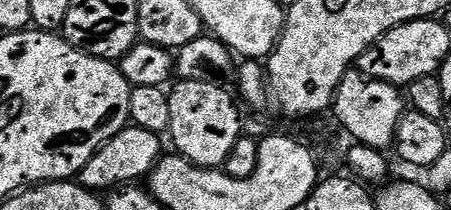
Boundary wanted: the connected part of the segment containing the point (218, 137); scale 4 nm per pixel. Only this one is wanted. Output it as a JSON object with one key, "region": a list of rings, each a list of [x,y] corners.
{"region":[[[182,79],[174,82],[169,91],[171,125],[168,138],[173,138],[176,154],[197,167],[224,168],[235,141],[239,141],[243,134],[241,115],[237,112],[238,100],[233,100],[225,90],[220,83]]]}

